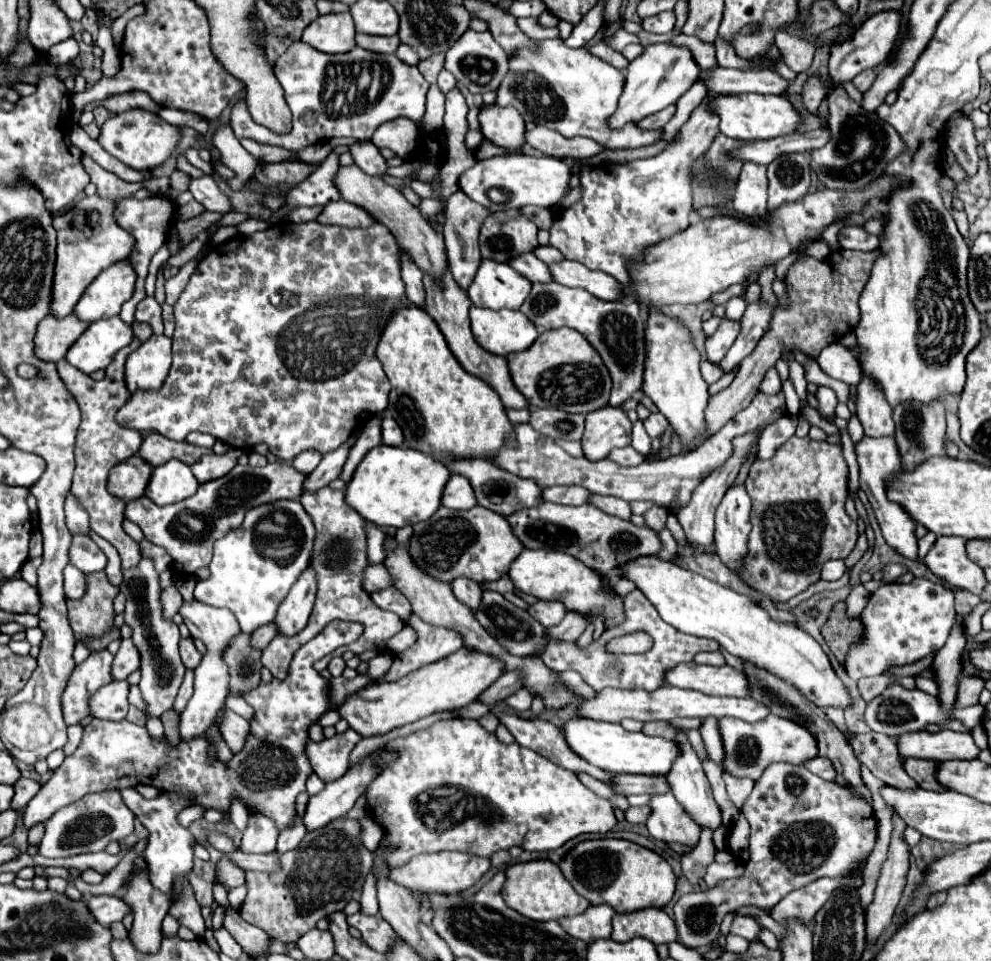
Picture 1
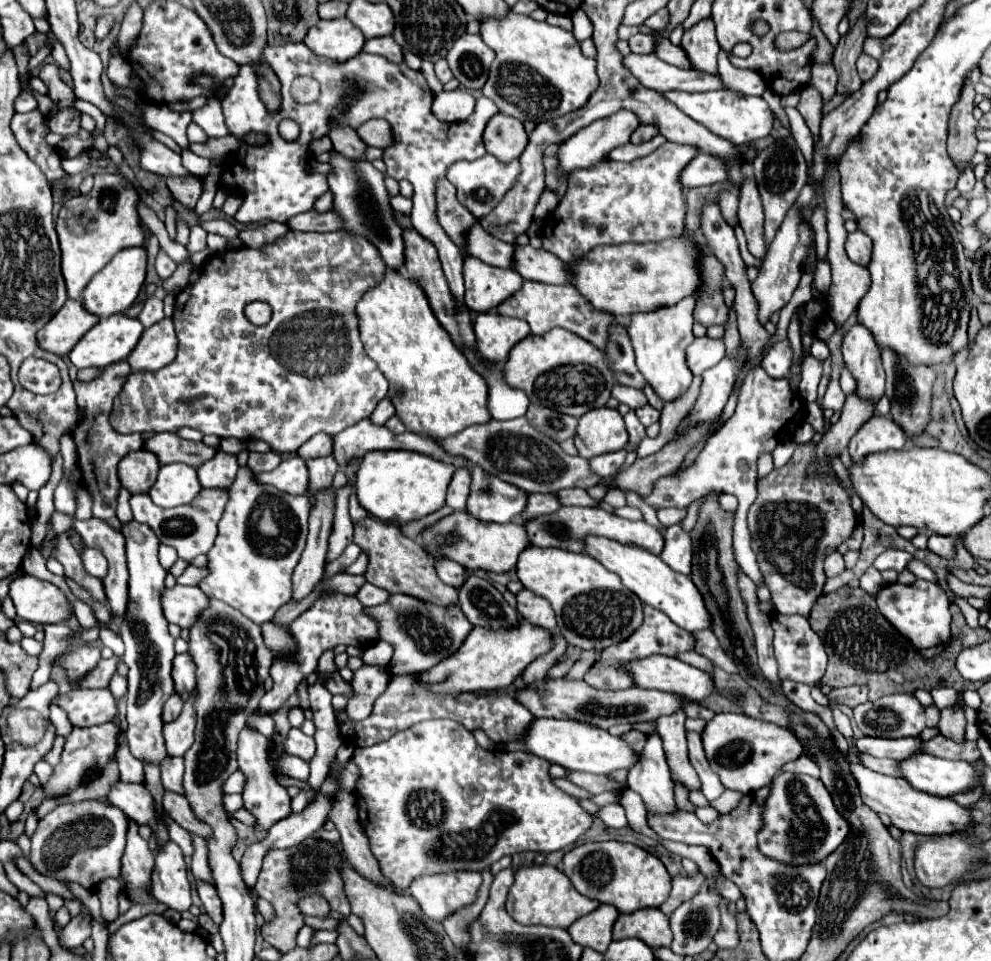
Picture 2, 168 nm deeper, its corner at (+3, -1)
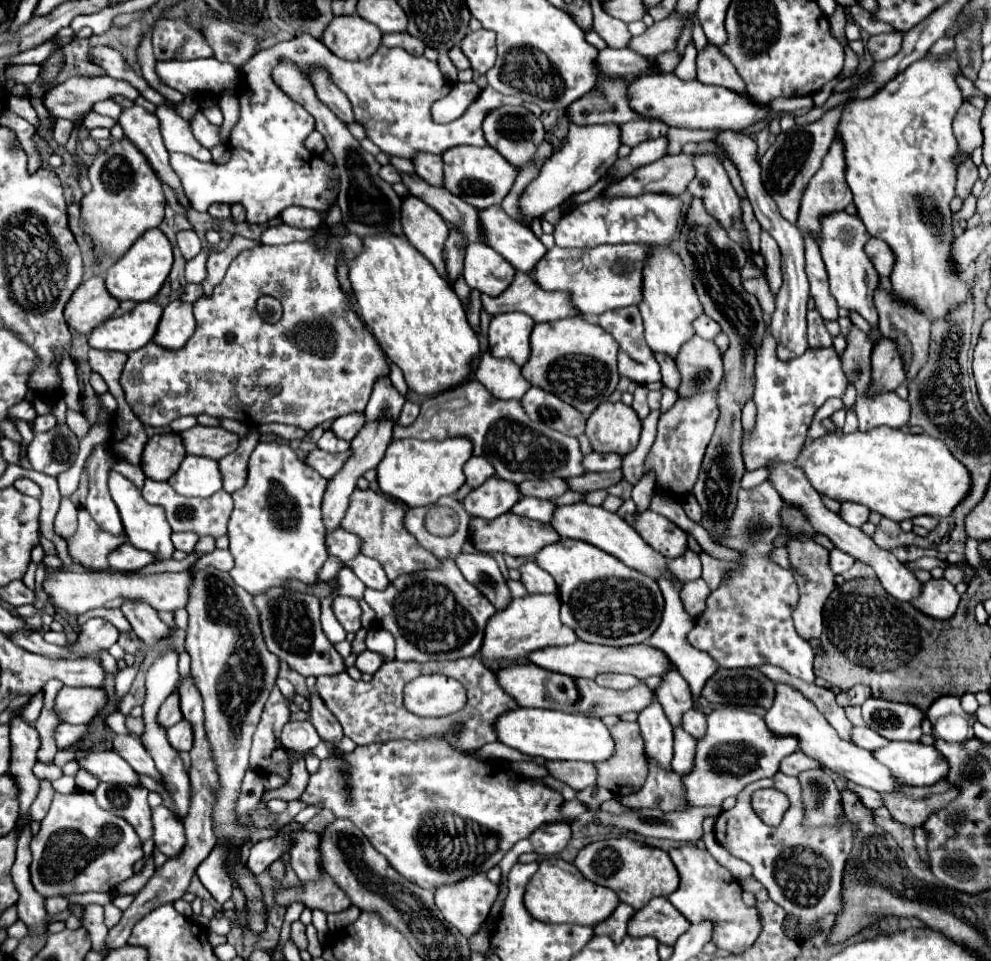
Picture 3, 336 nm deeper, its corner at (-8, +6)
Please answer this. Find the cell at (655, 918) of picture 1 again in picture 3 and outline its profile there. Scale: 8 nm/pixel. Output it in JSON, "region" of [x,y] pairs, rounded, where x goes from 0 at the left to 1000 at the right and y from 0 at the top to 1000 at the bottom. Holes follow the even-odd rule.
{"region":[[[661,933],[639,952],[639,956],[635,958],[635,973],[655,973],[665,981],[681,983],[685,973],[689,973],[693,965],[697,965],[697,960],[685,948],[681,948],[681,944],[671,933]]]}

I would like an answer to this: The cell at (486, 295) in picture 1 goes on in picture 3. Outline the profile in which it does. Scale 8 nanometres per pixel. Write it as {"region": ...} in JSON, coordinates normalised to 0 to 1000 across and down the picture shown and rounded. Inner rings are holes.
{"region":[[[473,253],[467,288],[475,301],[502,309],[514,299],[520,288],[520,280],[495,257],[487,253]]]}

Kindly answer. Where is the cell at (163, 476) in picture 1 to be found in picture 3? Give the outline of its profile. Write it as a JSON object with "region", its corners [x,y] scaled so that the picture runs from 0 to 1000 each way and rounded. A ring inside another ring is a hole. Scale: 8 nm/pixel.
{"region":[[[189,473],[183,486],[171,496],[171,503],[187,517],[211,517],[225,507],[221,482],[199,473]]]}

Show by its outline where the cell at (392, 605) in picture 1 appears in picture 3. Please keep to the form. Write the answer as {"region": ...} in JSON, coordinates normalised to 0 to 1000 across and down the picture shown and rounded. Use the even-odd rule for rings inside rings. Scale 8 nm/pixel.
{"region":[[[362,575],[354,584],[346,584],[346,590],[352,590],[374,613],[384,615],[384,613],[388,613],[393,609],[393,602],[391,602],[386,590],[382,588],[382,584],[378,584],[374,580],[368,580],[366,575]]]}

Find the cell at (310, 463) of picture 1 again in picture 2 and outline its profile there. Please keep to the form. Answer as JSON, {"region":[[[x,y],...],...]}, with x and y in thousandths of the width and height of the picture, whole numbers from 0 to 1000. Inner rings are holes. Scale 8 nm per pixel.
{"region":[[[319,452],[319,454],[315,454],[307,464],[303,464],[303,468],[301,468],[299,472],[301,472],[305,479],[331,475],[331,472],[335,472],[335,456],[333,456],[331,452]]]}

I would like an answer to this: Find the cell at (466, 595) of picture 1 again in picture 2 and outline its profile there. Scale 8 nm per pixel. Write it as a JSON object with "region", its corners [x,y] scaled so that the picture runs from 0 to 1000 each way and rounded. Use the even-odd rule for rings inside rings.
{"region":[[[440,581],[438,589],[440,589],[440,595],[446,606],[450,606],[458,612],[464,612],[470,606],[470,593],[462,585],[456,585],[452,581]]]}

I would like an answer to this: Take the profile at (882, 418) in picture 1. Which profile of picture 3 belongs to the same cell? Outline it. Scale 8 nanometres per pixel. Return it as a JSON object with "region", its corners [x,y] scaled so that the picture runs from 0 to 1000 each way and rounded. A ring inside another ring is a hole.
{"region":[[[841,220],[835,226],[828,228],[828,265],[837,284],[837,297],[839,297],[839,307],[845,311],[849,319],[863,322],[867,328],[871,328],[879,338],[881,347],[877,347],[877,353],[885,357],[889,353],[889,347],[885,342],[885,324],[881,317],[881,303],[887,294],[887,286],[873,265],[871,257],[879,249],[875,242],[871,230],[865,224],[857,224],[853,220]]]}

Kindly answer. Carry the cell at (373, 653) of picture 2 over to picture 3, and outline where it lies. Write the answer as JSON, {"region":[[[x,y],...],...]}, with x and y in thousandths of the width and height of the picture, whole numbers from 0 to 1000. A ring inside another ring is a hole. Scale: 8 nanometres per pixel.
{"region":[[[366,677],[358,690],[358,694],[364,700],[372,700],[372,702],[376,702],[384,692],[386,692],[386,684],[382,680],[376,680],[376,677]]]}

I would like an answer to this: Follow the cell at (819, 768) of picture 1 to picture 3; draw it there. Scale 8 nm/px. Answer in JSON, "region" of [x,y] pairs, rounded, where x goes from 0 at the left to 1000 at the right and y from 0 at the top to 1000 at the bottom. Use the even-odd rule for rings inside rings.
{"region":[[[802,781],[802,784],[794,786],[794,788],[788,792],[786,802],[788,802],[788,804],[794,804],[794,806],[804,809],[808,802],[812,802],[812,800],[822,800],[822,798],[826,798],[826,796],[824,796],[818,788],[810,786],[808,781]]]}

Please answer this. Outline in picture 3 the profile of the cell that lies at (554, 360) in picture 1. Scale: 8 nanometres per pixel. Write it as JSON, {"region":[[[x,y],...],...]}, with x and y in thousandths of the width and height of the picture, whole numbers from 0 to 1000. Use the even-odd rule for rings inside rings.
{"region":[[[584,328],[544,336],[536,347],[536,371],[526,388],[536,401],[562,411],[586,428],[588,434],[594,434],[623,403],[623,357],[604,338]]]}

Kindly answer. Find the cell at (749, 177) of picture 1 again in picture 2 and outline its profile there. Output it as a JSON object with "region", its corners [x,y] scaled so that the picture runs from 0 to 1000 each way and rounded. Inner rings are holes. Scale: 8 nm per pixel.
{"region":[[[759,183],[751,185],[751,194],[747,194],[747,198],[745,198],[745,208],[747,208],[745,229],[755,248],[755,260],[759,266],[771,268],[771,264],[773,264],[773,256],[771,256],[771,248],[769,248],[771,223],[769,223],[767,202],[763,198],[763,187]]]}

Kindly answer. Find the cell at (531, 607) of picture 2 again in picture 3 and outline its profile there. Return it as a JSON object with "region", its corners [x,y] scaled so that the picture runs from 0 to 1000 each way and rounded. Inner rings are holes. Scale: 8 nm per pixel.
{"region":[[[530,584],[524,590],[526,607],[534,617],[562,617],[562,609],[552,594],[548,594],[540,584]]]}

